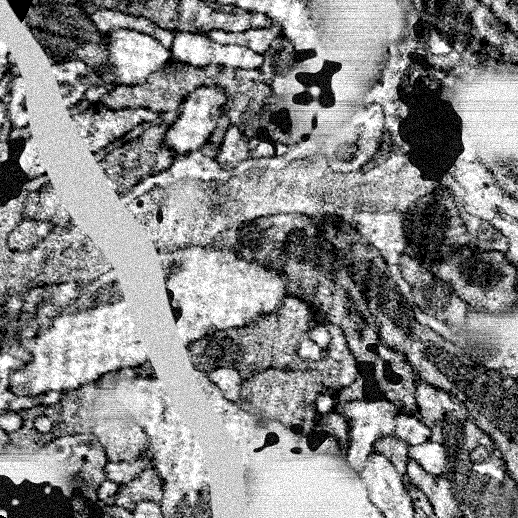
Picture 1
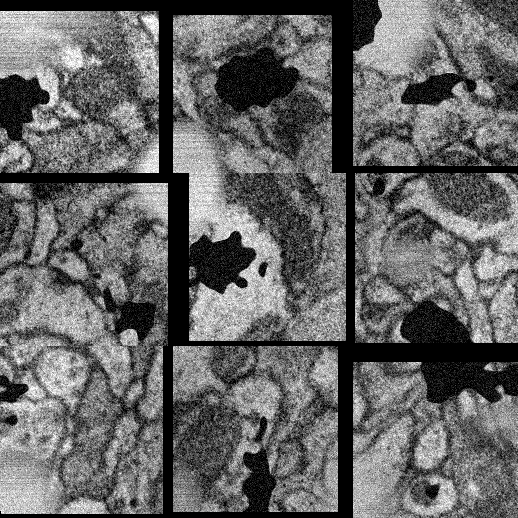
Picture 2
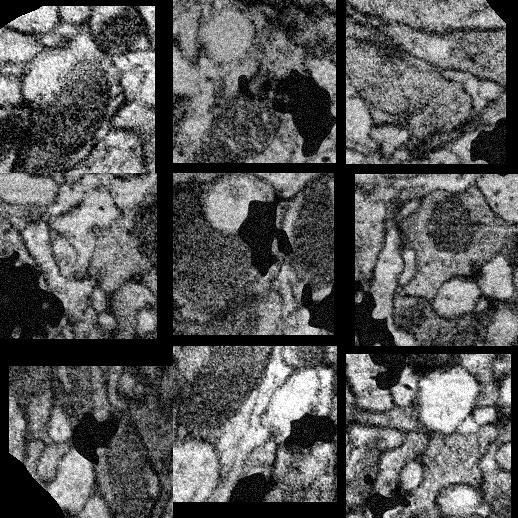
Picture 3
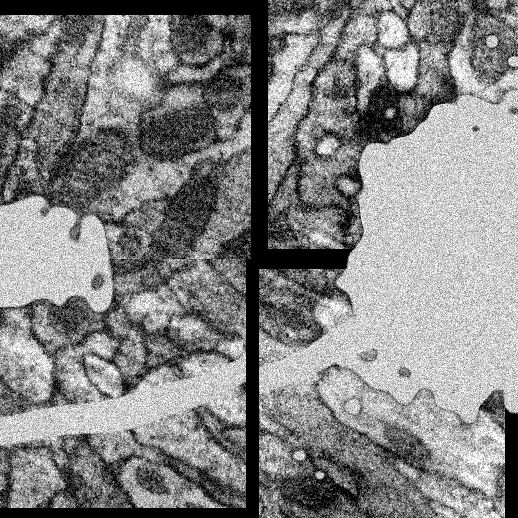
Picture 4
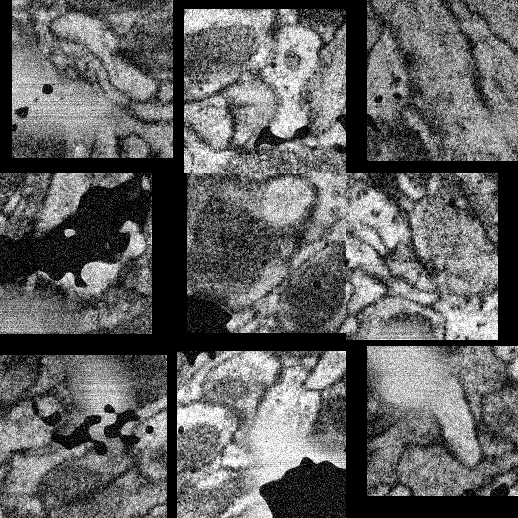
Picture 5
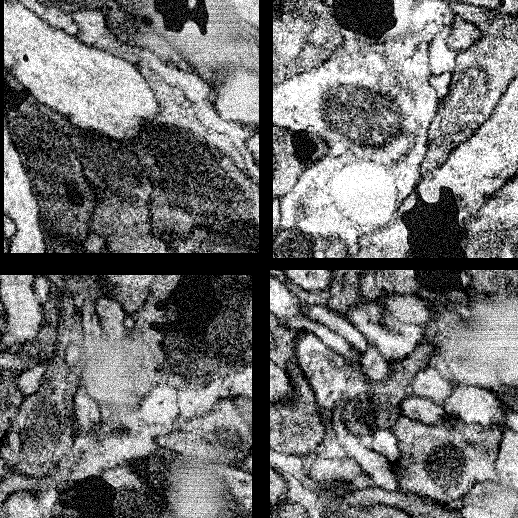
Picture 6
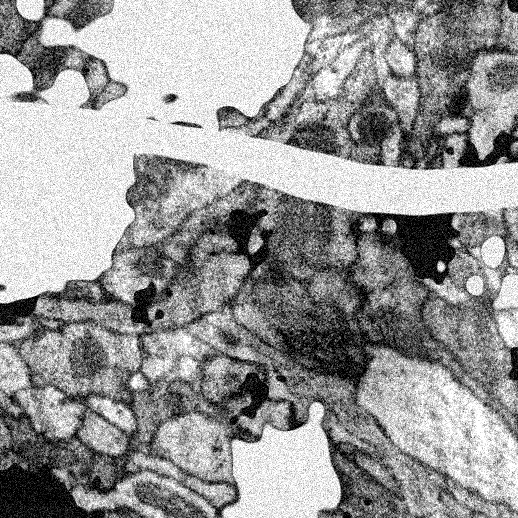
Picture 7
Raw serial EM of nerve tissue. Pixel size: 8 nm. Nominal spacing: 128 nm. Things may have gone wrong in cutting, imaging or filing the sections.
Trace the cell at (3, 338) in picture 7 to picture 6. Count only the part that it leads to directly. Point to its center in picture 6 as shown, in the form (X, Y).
(485, 503)

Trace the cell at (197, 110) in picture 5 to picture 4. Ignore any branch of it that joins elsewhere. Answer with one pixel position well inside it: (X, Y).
(229, 95)

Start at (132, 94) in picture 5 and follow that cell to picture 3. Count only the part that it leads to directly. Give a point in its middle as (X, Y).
(14, 187)

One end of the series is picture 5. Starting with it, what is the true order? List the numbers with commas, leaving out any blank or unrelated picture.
5, 3, 6, 7, 4, 1, 2

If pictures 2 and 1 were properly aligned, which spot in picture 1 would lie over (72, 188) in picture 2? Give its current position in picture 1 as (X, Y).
(353, 435)

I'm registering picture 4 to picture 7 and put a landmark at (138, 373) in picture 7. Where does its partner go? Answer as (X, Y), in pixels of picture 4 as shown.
(122, 332)

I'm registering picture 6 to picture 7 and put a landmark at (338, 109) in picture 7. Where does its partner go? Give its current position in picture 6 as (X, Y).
(160, 393)

